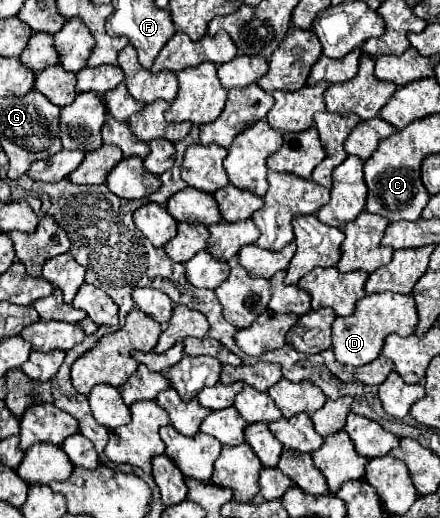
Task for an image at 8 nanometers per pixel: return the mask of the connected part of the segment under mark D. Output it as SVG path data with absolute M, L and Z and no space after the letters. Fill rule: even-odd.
M374 293L366 295L356 303L356 309L348 317L336 317L332 323L332 351L336 359L350 367L360 367L374 361L382 347L384 339L390 333L398 335L412 335L418 323L416 303L412 295L398 295L398 293Z

